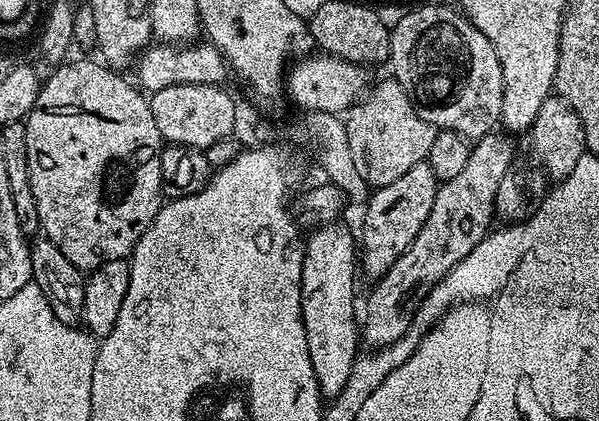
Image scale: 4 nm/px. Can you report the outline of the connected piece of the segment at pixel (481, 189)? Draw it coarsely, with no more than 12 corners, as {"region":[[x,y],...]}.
{"region":[[497,135],[438,187],[411,246],[372,285],[370,349],[403,337],[430,288],[489,235],[515,159]]}

